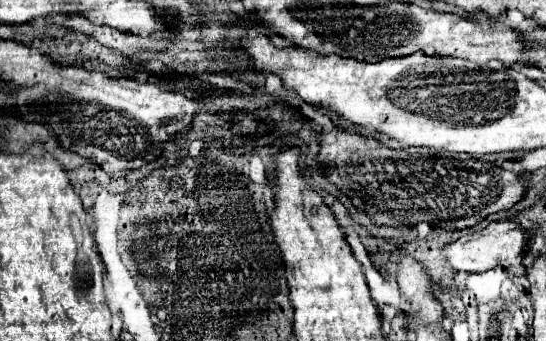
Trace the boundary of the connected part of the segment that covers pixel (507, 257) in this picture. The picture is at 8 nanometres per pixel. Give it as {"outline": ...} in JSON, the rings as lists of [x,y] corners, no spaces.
{"outline":[[[494,221],[484,231],[464,235],[458,241],[448,243],[442,249],[442,255],[450,261],[450,265],[456,271],[484,273],[484,271],[490,271],[494,267],[502,267],[510,275],[522,277],[522,275],[526,275],[526,269],[524,269],[524,263],[522,263],[526,249],[528,249],[528,237],[526,237],[526,231],[518,223],[514,223],[514,221]]]}

